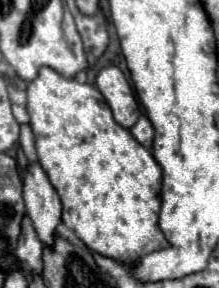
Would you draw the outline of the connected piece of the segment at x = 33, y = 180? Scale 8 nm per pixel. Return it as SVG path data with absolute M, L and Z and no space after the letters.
M39 164L27 168L23 178L23 200L37 238L43 246L51 248L57 238L57 226L61 224L61 202Z

